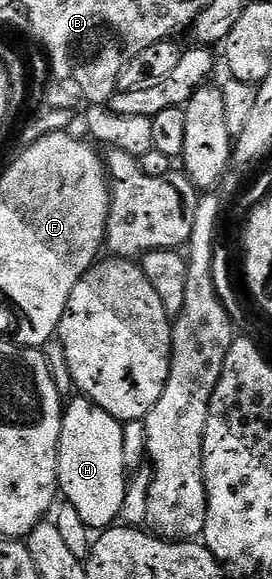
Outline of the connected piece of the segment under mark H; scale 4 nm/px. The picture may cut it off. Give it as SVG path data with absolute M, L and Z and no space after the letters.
M75 397L63 409L59 438L59 490L62 498L77 509L88 529L99 533L112 526L127 503L124 424L101 409L92 399Z

